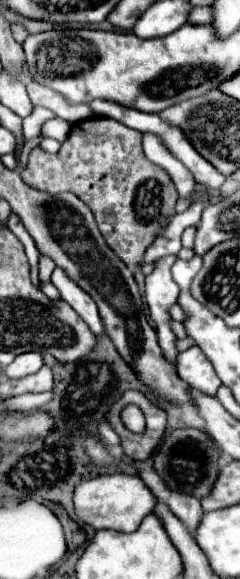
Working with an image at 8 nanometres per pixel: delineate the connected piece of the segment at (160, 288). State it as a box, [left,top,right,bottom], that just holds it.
[145,255,179,363]

